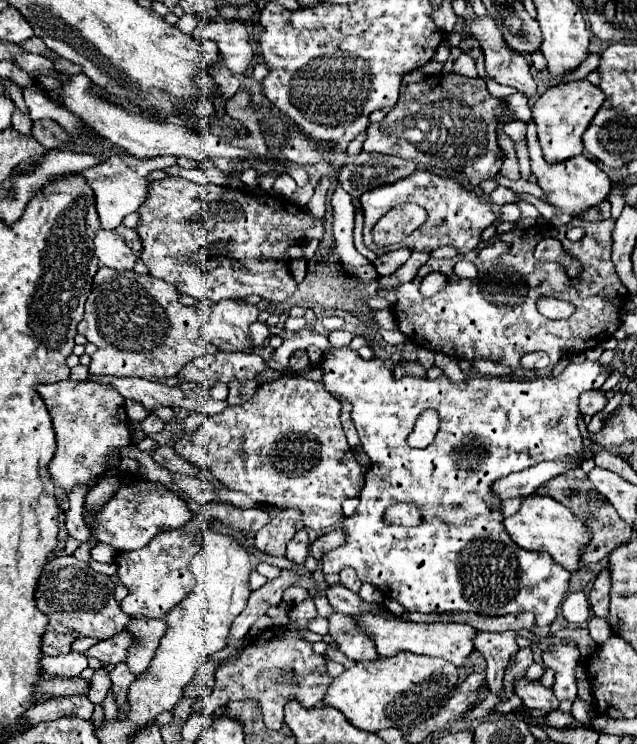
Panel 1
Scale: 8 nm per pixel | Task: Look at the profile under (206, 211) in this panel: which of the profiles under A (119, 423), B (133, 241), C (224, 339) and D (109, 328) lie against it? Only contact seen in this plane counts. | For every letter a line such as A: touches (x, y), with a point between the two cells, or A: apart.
A: apart
B: touches (140, 240)
C: touches (229, 298)
D: touches (165, 281)

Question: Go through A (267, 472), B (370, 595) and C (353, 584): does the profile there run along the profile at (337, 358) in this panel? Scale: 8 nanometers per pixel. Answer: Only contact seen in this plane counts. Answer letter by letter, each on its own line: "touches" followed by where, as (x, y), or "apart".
A: touches (329, 391)
B: touches (375, 587)
C: touches (355, 573)

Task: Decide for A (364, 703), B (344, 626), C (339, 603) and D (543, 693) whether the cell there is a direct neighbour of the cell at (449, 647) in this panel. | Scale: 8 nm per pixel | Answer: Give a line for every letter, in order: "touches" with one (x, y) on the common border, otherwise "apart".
A: touches (421, 654)
B: touches (367, 635)
C: touches (366, 612)
D: apart

